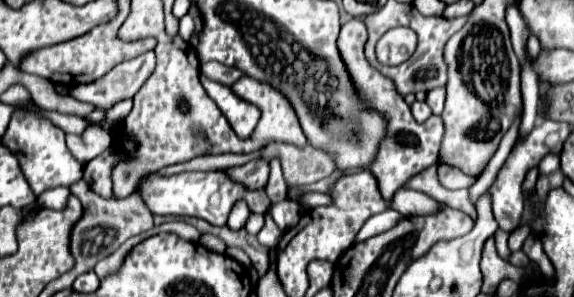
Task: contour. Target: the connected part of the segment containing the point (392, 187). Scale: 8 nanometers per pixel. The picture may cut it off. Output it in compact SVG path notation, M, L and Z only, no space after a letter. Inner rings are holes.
M352 18L340 30L338 50L342 54L342 60L346 62L346 68L350 70L350 76L352 76L356 88L360 90L360 94L364 94L370 100L370 104L388 118L388 136L384 138L382 146L380 146L380 156L368 166L368 170L376 176L380 192L382 192L384 200L390 204L396 190L404 188L404 184L414 174L426 170L432 164L438 164L438 160L440 160L440 138L444 136L444 124L442 124L440 116L430 116L424 124L418 124L414 120L408 104L398 96L394 84L366 62L366 58L364 58L366 38L368 36L366 36L364 22L360 18Z

